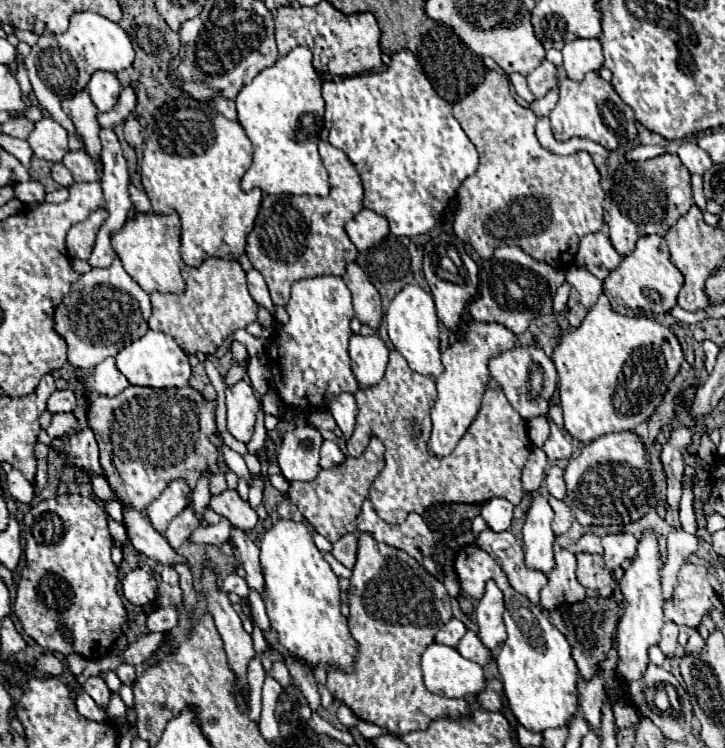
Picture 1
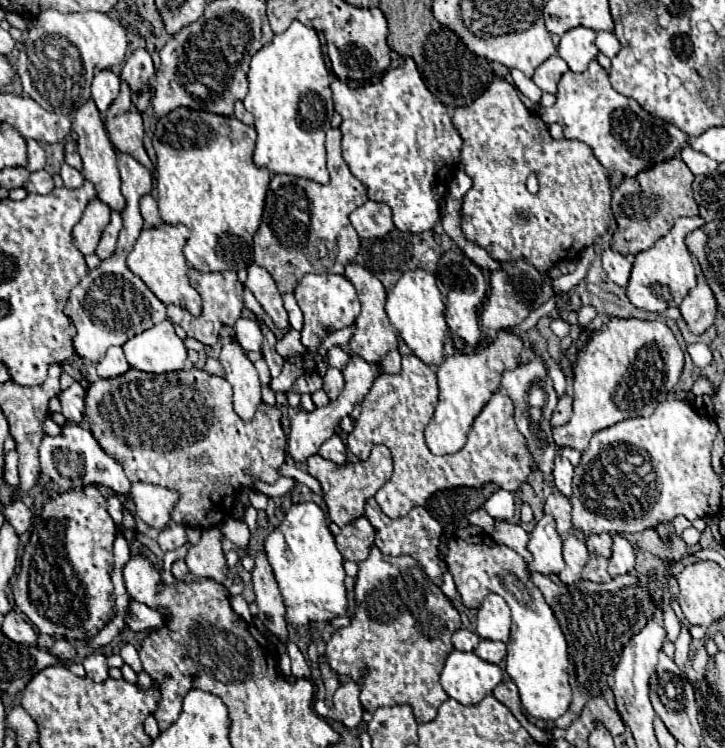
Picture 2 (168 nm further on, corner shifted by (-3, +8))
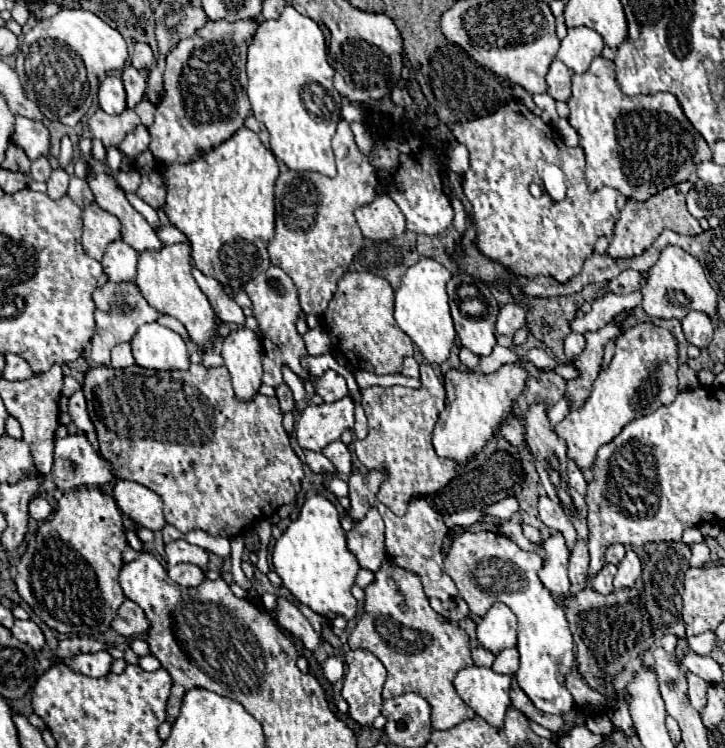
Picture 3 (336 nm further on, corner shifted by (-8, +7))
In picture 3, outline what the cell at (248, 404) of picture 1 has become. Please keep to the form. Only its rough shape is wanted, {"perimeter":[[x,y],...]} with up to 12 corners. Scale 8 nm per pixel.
{"perimeter":[[231,332],[221,356],[235,396],[249,402],[261,388],[261,340]]}

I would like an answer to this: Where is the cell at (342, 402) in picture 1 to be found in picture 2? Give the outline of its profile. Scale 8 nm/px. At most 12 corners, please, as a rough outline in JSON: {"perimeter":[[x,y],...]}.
{"perimeter":[[328,367],[324,387],[330,399],[344,389],[342,371]]}

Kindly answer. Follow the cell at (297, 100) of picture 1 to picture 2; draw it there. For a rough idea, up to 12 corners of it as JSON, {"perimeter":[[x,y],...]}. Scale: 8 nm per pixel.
{"perimeter":[[312,27],[254,53],[254,163],[328,183],[334,107]]}

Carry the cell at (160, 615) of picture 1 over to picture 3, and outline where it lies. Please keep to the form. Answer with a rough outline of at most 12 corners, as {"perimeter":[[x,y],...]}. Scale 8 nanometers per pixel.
{"perimeter":[[125,600],[113,620],[123,636],[149,630],[139,604]]}

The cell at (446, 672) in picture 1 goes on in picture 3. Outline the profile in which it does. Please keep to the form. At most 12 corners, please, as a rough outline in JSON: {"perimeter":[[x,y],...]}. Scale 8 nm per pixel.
{"perimeter":[[467,666],[453,686],[495,728],[511,706],[511,676]]}

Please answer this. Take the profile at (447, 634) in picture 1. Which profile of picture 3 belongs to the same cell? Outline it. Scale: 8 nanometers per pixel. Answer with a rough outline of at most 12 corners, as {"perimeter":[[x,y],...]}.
{"perimeter":[[481,648],[471,650],[471,658],[477,666],[487,666],[495,660],[495,654]]}

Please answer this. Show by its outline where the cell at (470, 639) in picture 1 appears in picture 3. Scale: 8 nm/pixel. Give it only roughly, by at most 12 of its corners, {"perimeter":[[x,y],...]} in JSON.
{"perimeter":[[517,648],[501,650],[493,672],[513,676],[519,668]]}

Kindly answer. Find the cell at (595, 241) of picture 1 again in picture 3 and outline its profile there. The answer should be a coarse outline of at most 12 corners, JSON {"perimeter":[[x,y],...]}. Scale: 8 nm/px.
{"perimeter":[[623,270],[607,290],[631,294],[641,288],[641,274]]}

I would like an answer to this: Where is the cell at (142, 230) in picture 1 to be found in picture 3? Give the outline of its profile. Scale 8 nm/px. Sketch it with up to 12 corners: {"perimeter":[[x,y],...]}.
{"perimeter":[[191,244],[143,250],[135,284],[207,348],[215,312],[191,274]]}

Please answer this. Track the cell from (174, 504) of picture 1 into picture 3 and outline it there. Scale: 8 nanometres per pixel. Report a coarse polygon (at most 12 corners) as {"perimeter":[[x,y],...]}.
{"perimeter":[[117,480],[113,498],[133,522],[165,526],[159,494],[131,480]]}

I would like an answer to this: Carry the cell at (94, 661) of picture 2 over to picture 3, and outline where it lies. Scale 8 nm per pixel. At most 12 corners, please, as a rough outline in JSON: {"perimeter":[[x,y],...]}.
{"perimeter":[[107,650],[65,660],[71,670],[101,678],[113,658]]}

